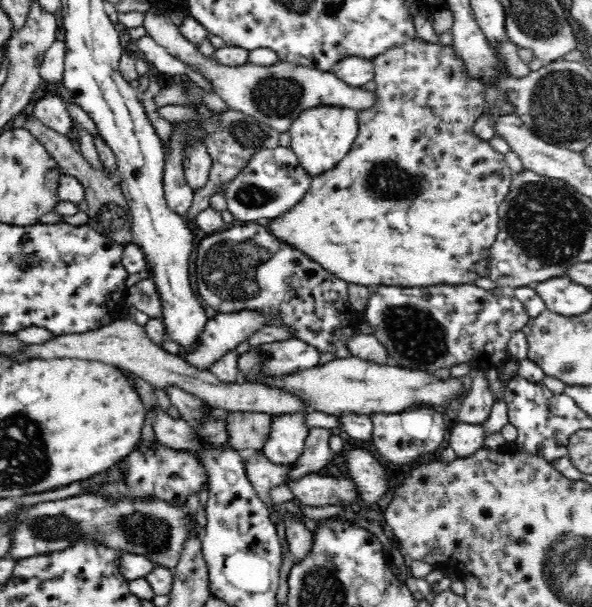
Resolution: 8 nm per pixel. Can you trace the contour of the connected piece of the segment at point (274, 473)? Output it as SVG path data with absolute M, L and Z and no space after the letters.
M263 451L258 452L262 455L259 458L253 457L246 465L246 471L258 496L264 501L267 507L271 509L275 504L271 502L271 498L269 498L269 489L281 485L284 477L287 476L292 466L273 465L265 459Z

